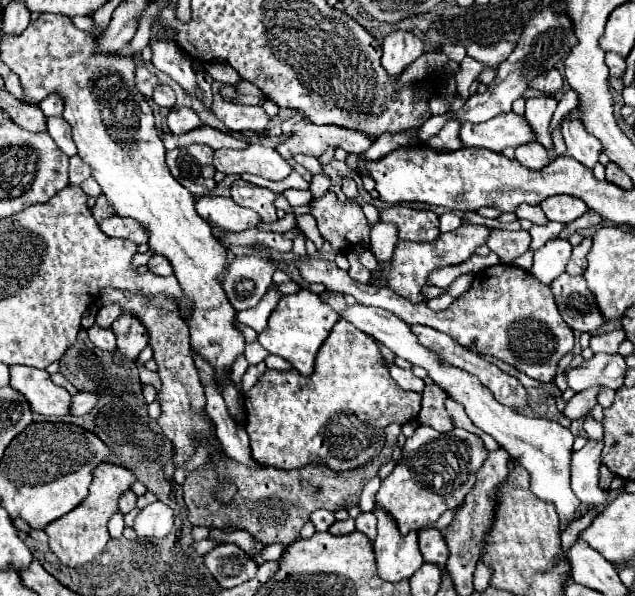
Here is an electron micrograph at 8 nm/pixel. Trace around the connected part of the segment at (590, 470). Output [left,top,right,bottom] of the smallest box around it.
[572,440,610,508]

